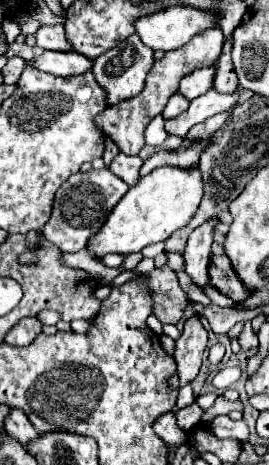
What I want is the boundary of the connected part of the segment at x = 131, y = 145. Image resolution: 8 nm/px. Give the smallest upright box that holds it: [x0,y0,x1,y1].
[95,28,223,154]

